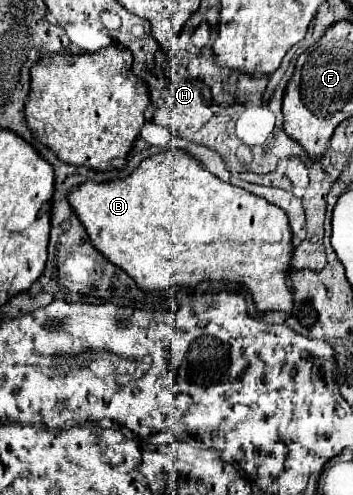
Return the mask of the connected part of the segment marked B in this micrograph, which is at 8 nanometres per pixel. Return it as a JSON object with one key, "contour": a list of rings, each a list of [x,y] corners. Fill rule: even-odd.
{"contour":[[[169,149],[169,151],[163,151],[163,153],[157,153],[157,155],[151,155],[151,157],[143,159],[139,163],[139,167],[129,177],[111,179],[111,181],[105,181],[105,183],[85,181],[79,187],[71,189],[67,199],[69,199],[69,205],[73,207],[73,213],[77,215],[81,225],[85,227],[93,247],[107,261],[111,261],[113,265],[121,267],[137,283],[137,287],[141,287],[141,289],[169,289],[173,285],[195,287],[201,281],[223,281],[223,279],[227,279],[227,281],[241,283],[241,285],[245,285],[251,291],[253,303],[255,303],[259,313],[269,313],[269,311],[285,311],[285,313],[289,313],[291,307],[293,307],[293,293],[291,293],[291,289],[287,285],[287,277],[285,277],[285,271],[291,267],[291,253],[293,253],[291,229],[289,229],[289,221],[287,221],[285,211],[281,207],[269,203],[263,197],[257,197],[257,195],[253,195],[253,193],[249,193],[249,191],[245,191],[241,187],[235,187],[235,185],[231,185],[227,181],[221,181],[211,171],[207,171],[195,157],[191,157],[189,153],[185,153],[181,149]]]}

